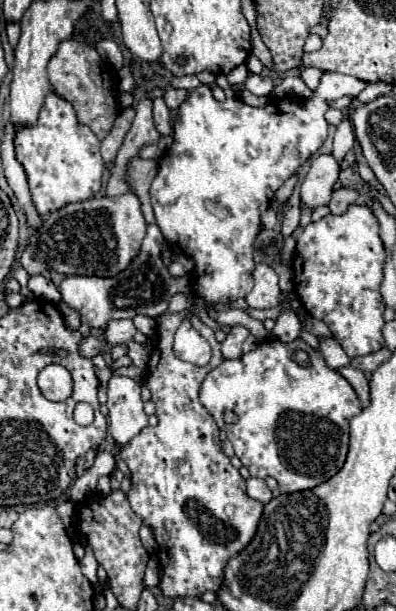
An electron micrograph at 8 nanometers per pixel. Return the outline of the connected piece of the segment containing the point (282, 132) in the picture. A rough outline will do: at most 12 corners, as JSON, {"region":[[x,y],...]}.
{"region":[[313,99],[177,109],[149,195],[207,305],[253,287],[261,211],[327,139]]}

